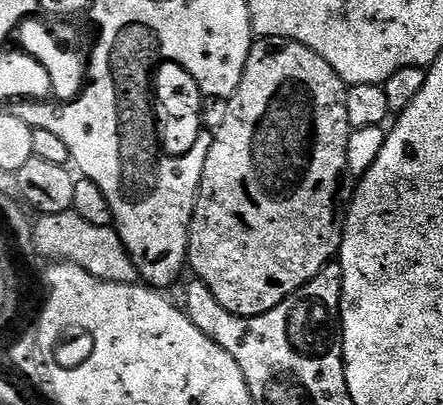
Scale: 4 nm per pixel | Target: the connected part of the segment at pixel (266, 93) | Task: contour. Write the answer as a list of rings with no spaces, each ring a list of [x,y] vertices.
[[[263,37],[255,40],[254,46],[250,48],[248,55],[248,63],[244,67],[244,75],[240,79],[240,87],[236,87],[236,91],[225,102],[226,114],[222,117],[222,122],[218,125],[218,130],[214,133],[214,139],[209,142],[210,150],[208,151],[208,159],[204,159],[204,171],[202,172],[202,182],[198,188],[198,201],[194,205],[194,218],[190,221],[190,248],[188,250],[188,265],[192,270],[193,276],[197,280],[204,282],[208,287],[208,291],[212,291],[212,295],[216,295],[216,303],[220,303],[220,307],[224,307],[224,311],[228,311],[237,317],[255,317],[256,315],[264,315],[268,311],[272,311],[272,307],[276,307],[280,303],[284,303],[284,299],[288,299],[288,295],[292,295],[296,291],[300,291],[300,287],[304,287],[312,279],[316,279],[316,275],[320,275],[320,271],[326,265],[331,264],[338,256],[338,248],[342,246],[342,226],[346,223],[346,214],[348,212],[348,198],[352,193],[352,178],[348,173],[348,139],[352,132],[348,123],[348,107],[346,106],[346,91],[348,86],[340,79],[340,75],[336,75],[336,71],[332,71],[332,67],[328,67],[325,59],[320,59],[320,55],[316,55],[316,51],[312,51],[308,47],[304,47],[295,41],[289,41],[283,37]]]

